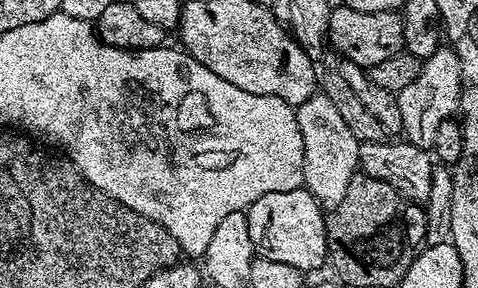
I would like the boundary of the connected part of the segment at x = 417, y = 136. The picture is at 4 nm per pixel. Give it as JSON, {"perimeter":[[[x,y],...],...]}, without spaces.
{"perimeter":[[[451,46],[435,50],[435,54],[431,54],[423,62],[419,78],[402,92],[396,93],[396,97],[399,112],[403,114],[401,132],[404,139],[420,148],[432,149],[439,126],[454,119],[461,106],[461,60],[457,51]]]}

